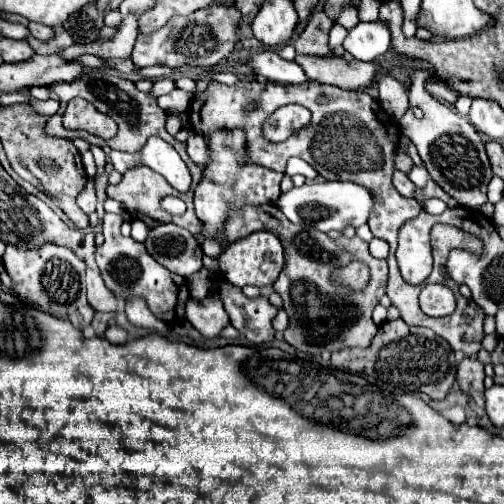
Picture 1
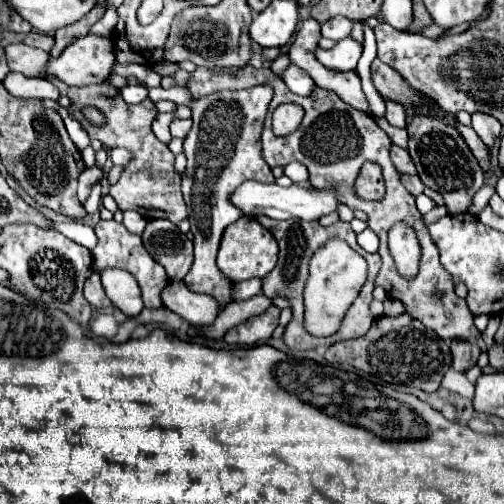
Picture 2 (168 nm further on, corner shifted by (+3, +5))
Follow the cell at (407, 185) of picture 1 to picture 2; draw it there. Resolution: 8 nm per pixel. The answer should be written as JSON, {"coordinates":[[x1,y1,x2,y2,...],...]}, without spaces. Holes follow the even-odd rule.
{"coordinates":[[403,175,401,181,403,181,403,185,407,187,407,191,409,191,411,195,415,195,415,197,421,195,423,189,425,189,425,185,421,183,421,179,419,179,417,175]]}

